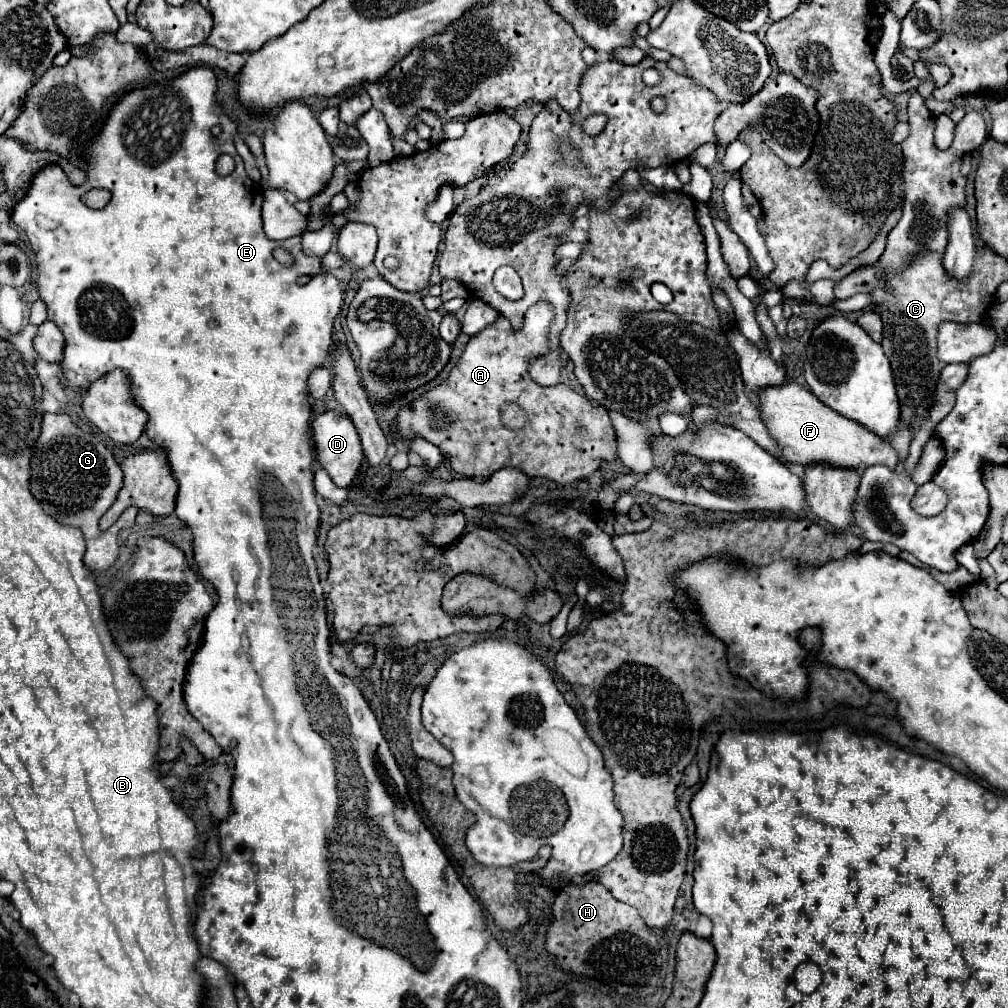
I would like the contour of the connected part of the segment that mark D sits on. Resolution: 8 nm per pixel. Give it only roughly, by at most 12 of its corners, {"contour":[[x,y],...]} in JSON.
{"contour":[[326,411],[312,421],[320,467],[350,487],[364,459],[350,417]]}

